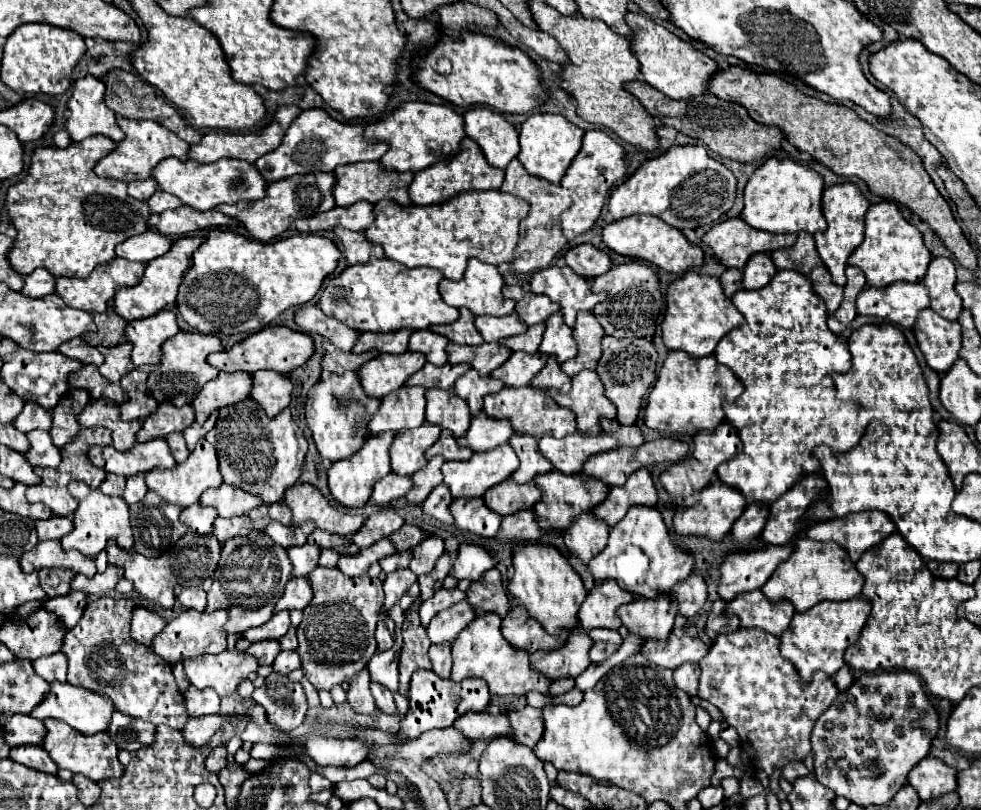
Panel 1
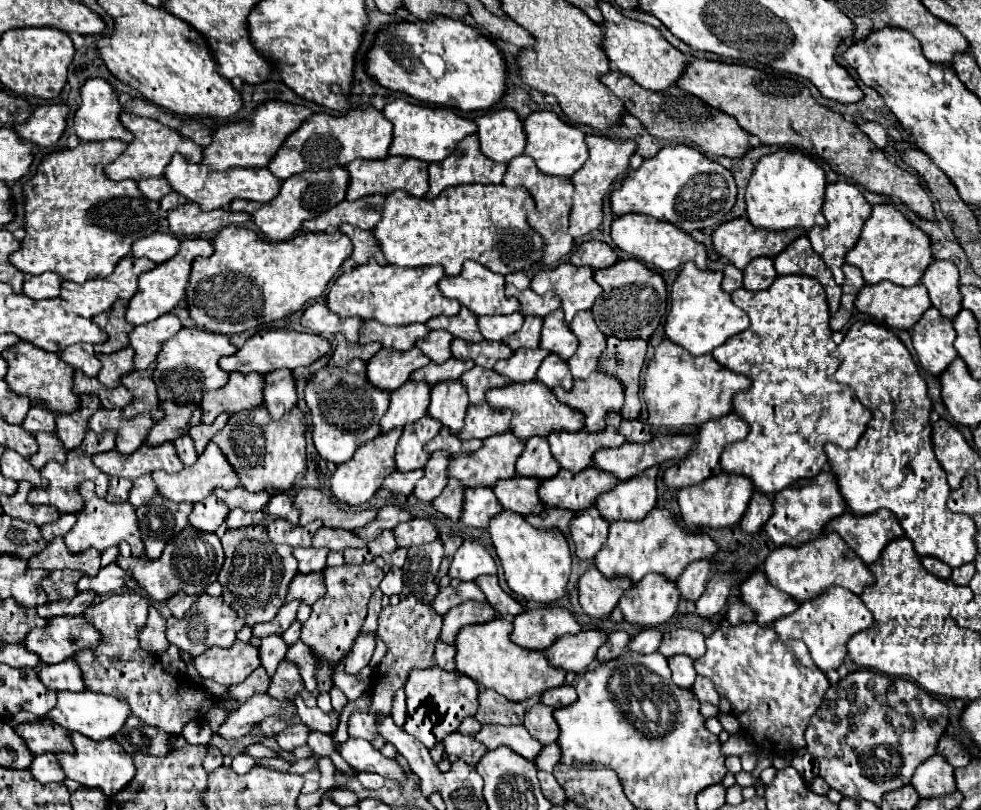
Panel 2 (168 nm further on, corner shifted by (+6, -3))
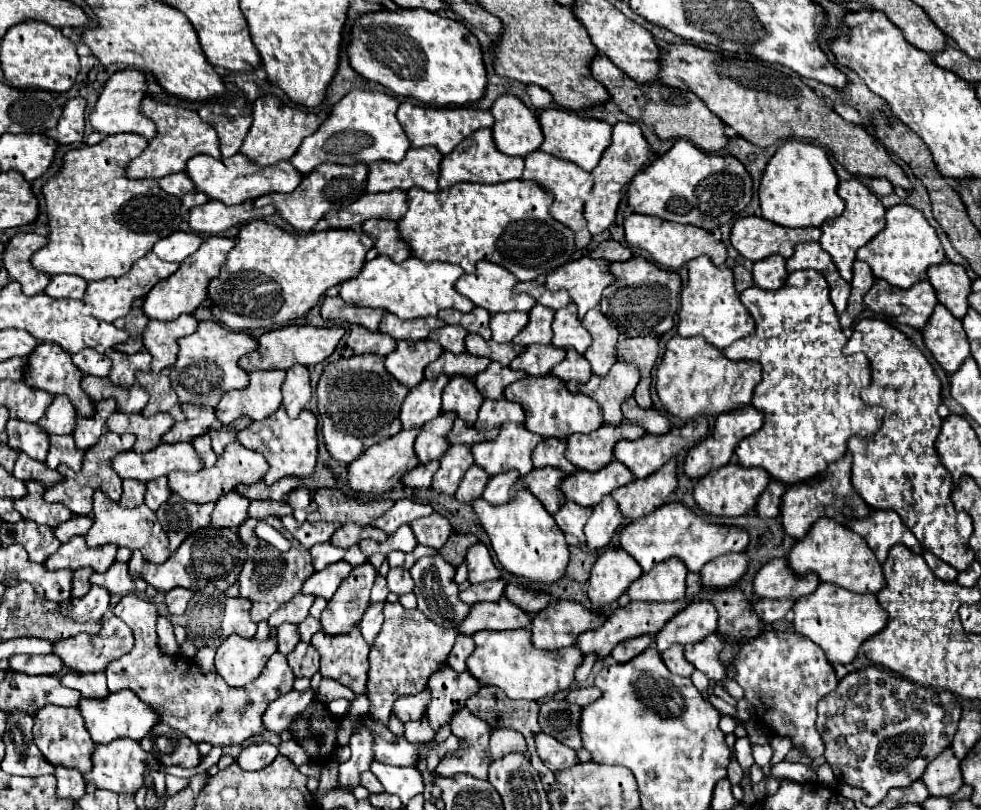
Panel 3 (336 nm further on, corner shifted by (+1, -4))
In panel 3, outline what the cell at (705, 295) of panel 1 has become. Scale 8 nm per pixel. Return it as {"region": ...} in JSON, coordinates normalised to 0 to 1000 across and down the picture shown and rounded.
{"region":[[[712,317],[701,325],[701,352],[693,364],[693,384],[691,384],[691,414],[707,416],[714,414],[720,423],[730,431],[738,431],[750,419],[756,419],[769,409],[769,394],[754,374],[752,362],[748,357],[746,332],[734,332],[726,327],[722,317]]]}

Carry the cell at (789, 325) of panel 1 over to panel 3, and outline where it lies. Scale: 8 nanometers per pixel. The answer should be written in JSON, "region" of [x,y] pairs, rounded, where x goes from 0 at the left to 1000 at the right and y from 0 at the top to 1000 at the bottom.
{"region":[[[809,335],[801,352],[791,359],[779,359],[767,352],[754,362],[754,372],[769,391],[771,409],[742,426],[738,438],[746,446],[773,446],[777,451],[777,470],[769,480],[767,500],[779,510],[779,525],[769,537],[758,540],[748,559],[756,577],[779,577],[789,594],[805,601],[828,591],[838,584],[844,572],[854,569],[862,559],[862,544],[869,537],[889,540],[899,525],[901,507],[877,493],[877,480],[887,473],[887,451],[880,436],[860,438],[858,435],[862,416],[844,367],[844,349],[834,335]]]}

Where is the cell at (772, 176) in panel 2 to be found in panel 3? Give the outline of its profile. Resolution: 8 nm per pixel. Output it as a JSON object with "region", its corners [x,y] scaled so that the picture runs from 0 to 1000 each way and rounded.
{"region":[[[801,174],[785,194],[777,214],[773,233],[777,268],[797,280],[836,280],[860,260],[860,248],[854,243],[852,231],[852,211],[838,181],[820,174]]]}

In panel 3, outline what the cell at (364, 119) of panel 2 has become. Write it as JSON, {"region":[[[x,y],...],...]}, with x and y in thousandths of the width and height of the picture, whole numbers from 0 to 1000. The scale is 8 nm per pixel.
{"region":[[[367,110],[357,112],[340,130],[338,140],[324,157],[324,162],[308,174],[300,194],[296,194],[296,201],[308,216],[320,211],[328,201],[345,201],[345,204],[363,204],[363,201],[377,204],[381,199],[406,201],[418,184],[418,174],[414,174],[414,167],[406,154],[404,135],[406,125],[396,115],[367,112]]]}

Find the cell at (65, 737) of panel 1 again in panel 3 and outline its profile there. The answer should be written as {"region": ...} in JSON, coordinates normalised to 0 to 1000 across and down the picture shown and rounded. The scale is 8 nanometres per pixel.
{"region":[[[118,912],[110,920],[96,920],[94,930],[94,952],[86,957],[88,967],[96,967],[100,974],[112,974],[116,979],[139,979],[147,967],[147,954],[161,947],[161,937],[155,930],[149,930],[141,915]]]}

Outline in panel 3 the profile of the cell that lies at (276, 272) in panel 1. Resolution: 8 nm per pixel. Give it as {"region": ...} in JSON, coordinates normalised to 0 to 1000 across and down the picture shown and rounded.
{"region":[[[255,273],[245,280],[241,302],[232,312],[224,340],[212,352],[214,384],[224,401],[236,409],[290,401],[308,391],[338,352],[363,342],[379,302],[379,293],[369,285],[294,288],[271,273]]]}

